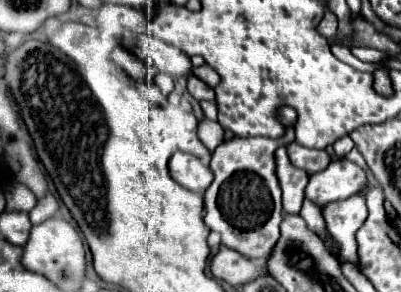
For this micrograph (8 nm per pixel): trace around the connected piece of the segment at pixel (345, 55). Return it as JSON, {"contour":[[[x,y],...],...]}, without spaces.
{"contour":[[[332,44],[330,50],[332,50],[332,54],[334,54],[338,60],[350,64],[352,68],[356,68],[356,70],[360,70],[360,72],[372,72],[372,70],[378,66],[378,64],[366,64],[366,62],[360,62],[360,60],[350,52],[350,48],[346,48],[346,46]]]}

